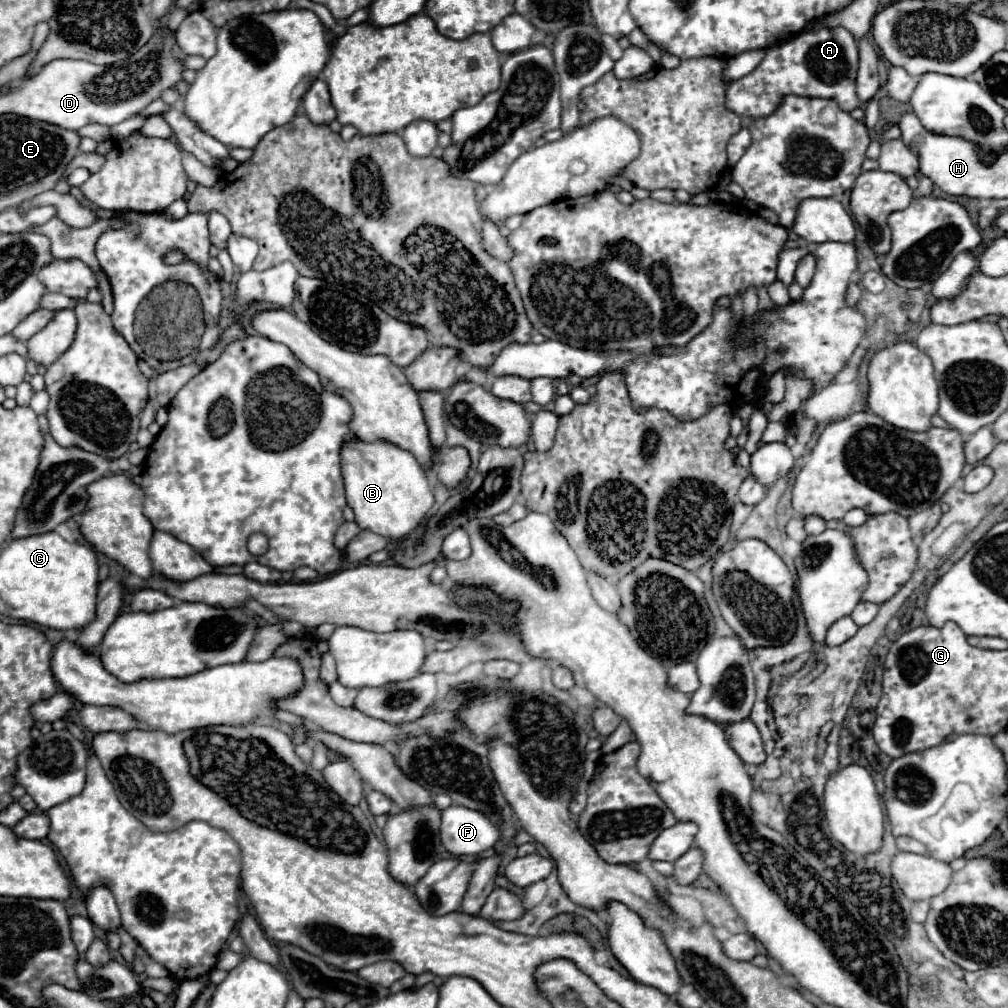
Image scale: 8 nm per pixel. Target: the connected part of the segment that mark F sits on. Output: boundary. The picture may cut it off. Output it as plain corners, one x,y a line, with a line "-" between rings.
449,806
443,810
441,842
453,856
479,854
495,846
501,838
499,828
479,810

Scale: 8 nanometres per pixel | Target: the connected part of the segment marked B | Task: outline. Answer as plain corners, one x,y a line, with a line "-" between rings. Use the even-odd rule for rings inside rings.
347,440
341,448
341,474
347,504
353,508
359,528
373,530
389,540
401,540
415,532
433,506
433,488
425,470
413,454
391,442

